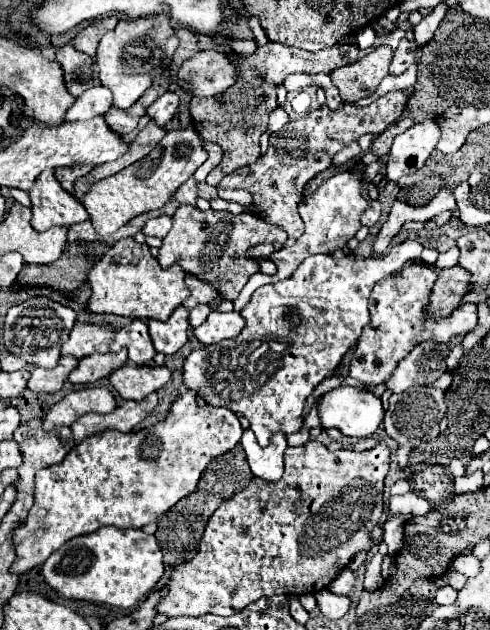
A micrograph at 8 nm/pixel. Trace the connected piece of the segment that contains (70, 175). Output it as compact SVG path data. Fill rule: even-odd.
M73 166L73 168L57 168L57 170L55 170L55 178L57 178L57 182L59 182L67 192L71 192L71 190L73 190L73 182L75 182L77 178L89 174L91 168L93 168L93 166L81 166L81 168L75 168L75 166Z

